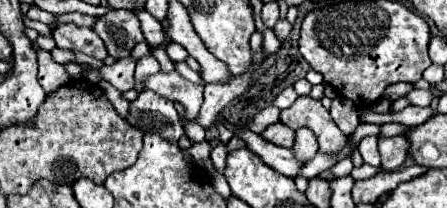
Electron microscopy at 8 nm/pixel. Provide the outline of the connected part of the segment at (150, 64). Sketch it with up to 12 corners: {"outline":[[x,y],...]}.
{"outline":[[142,56],[136,62],[136,90],[148,74],[160,70],[154,56]]}

